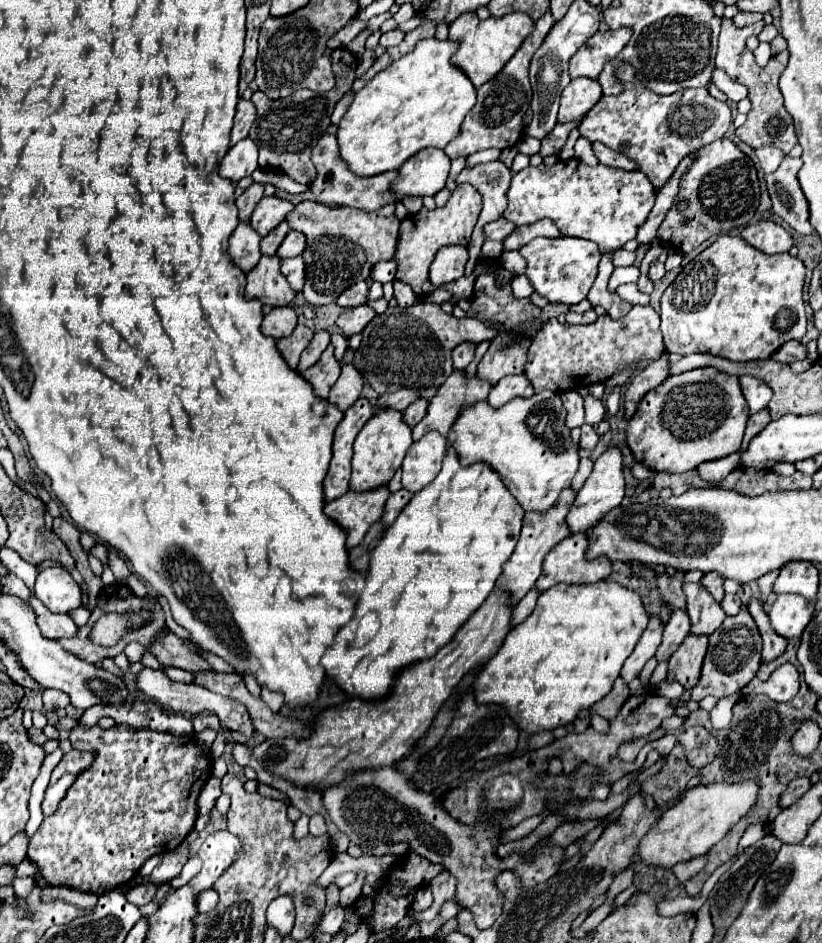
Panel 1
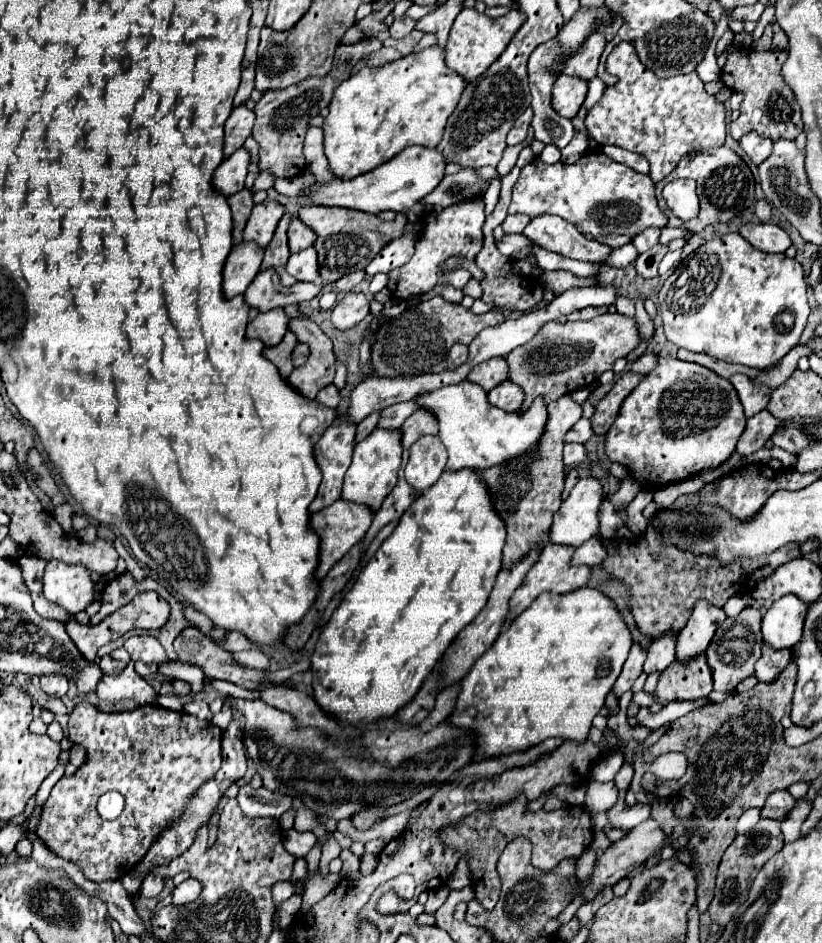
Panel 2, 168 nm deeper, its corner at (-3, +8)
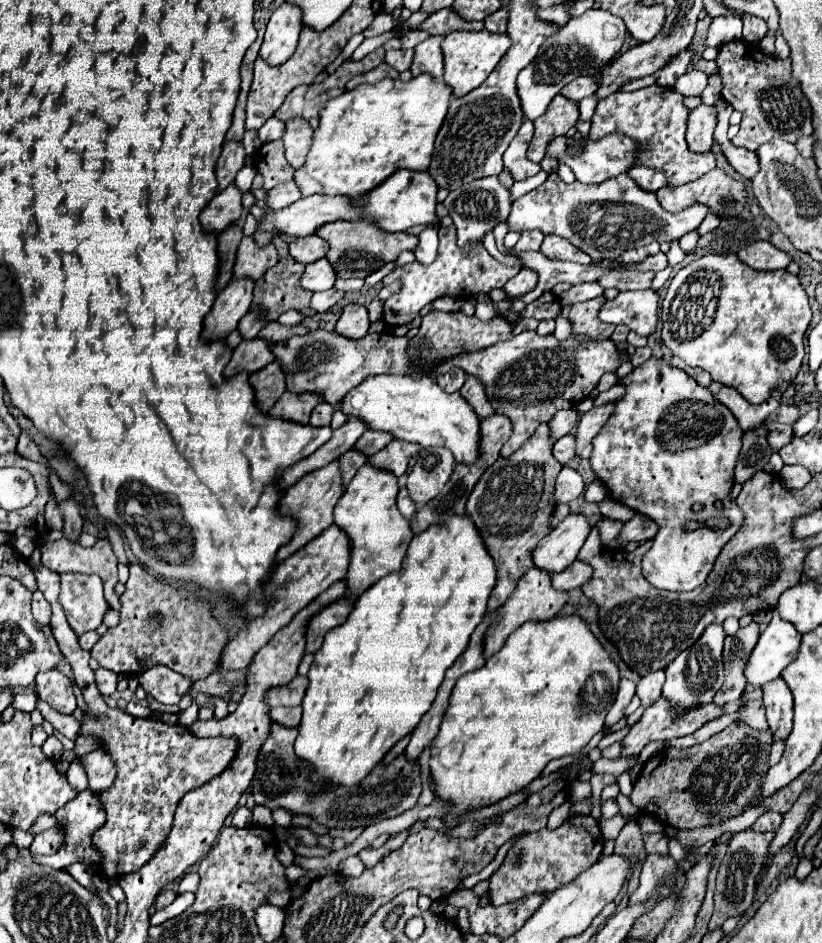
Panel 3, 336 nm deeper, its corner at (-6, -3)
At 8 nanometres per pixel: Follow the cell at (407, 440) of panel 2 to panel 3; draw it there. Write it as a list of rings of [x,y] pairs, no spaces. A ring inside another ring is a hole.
[[[392,440],[384,450],[380,450],[378,454],[374,454],[370,460],[372,464],[376,464],[378,468],[390,470],[396,476],[402,476],[408,468],[408,462],[414,454],[418,454],[422,448],[416,446],[414,442],[400,442],[400,440]]]

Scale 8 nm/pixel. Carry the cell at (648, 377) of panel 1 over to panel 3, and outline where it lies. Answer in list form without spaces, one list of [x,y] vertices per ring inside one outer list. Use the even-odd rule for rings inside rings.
[[[608,402],[604,406],[596,406],[590,412],[582,414],[582,418],[578,422],[578,432],[576,432],[576,440],[578,440],[576,452],[578,452],[580,458],[590,458],[590,454],[592,454],[592,438],[608,422],[614,406],[616,406],[616,402]]]

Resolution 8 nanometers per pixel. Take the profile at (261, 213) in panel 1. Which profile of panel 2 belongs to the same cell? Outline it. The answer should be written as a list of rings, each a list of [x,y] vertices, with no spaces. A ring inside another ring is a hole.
[[[265,201],[261,205],[255,205],[249,215],[249,221],[245,225],[243,241],[253,241],[261,249],[265,249],[269,245],[273,231],[275,231],[283,213],[285,213],[283,205],[279,205],[275,201]]]

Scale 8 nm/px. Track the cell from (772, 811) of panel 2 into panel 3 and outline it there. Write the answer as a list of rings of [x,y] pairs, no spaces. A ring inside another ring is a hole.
[[[766,812],[766,814],[762,814],[754,824],[752,824],[752,828],[756,830],[756,832],[766,832],[766,830],[778,830],[780,828],[780,824],[782,824],[782,818],[784,814],[780,814],[780,812]]]

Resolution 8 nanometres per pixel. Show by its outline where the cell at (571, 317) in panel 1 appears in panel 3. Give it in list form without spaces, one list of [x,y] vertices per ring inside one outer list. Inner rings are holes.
[[[602,298],[586,300],[580,304],[574,304],[570,308],[570,320],[572,320],[572,334],[584,334],[590,338],[610,338],[616,326],[604,324],[598,320],[598,310],[602,306]]]

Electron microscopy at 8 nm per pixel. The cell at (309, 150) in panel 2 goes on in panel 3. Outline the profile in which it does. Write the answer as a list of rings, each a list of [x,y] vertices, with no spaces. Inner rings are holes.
[[[290,120],[286,122],[286,134],[282,136],[282,142],[286,146],[286,160],[290,166],[300,168],[306,162],[308,150],[312,146],[312,134],[314,130],[306,120]]]

